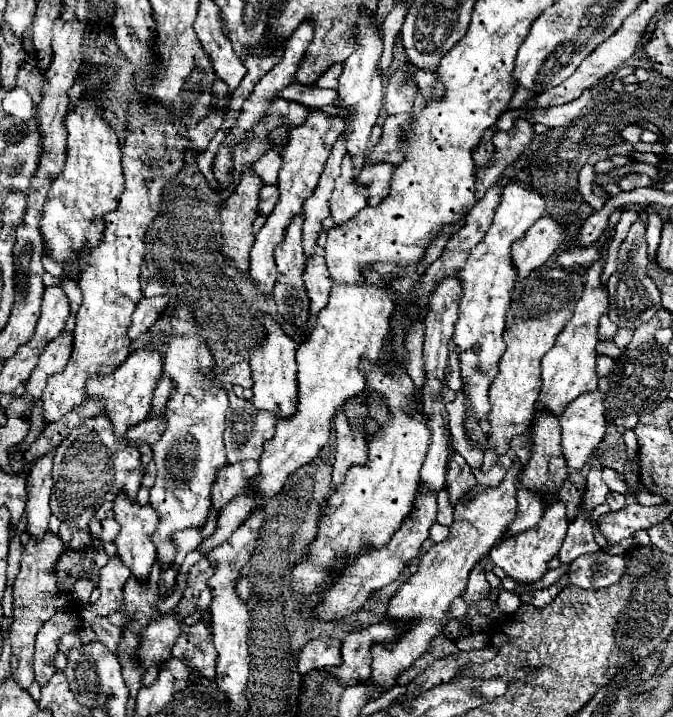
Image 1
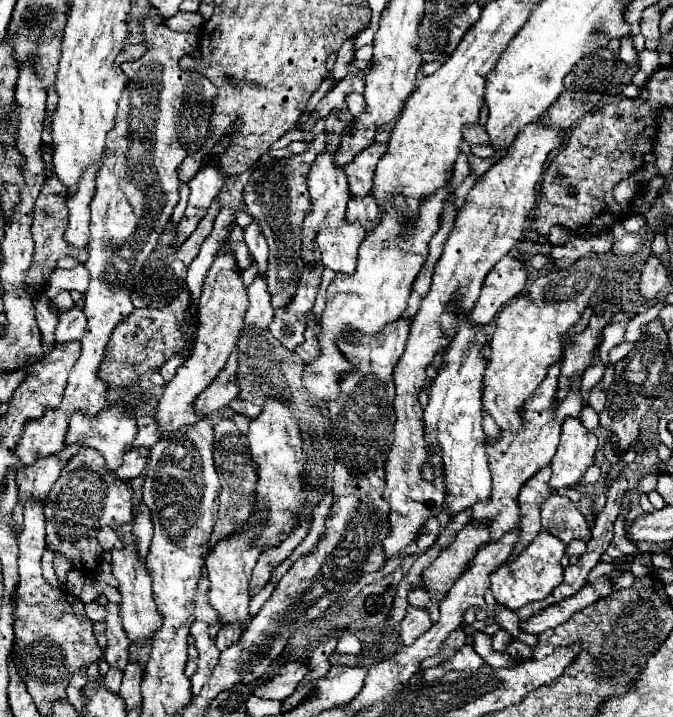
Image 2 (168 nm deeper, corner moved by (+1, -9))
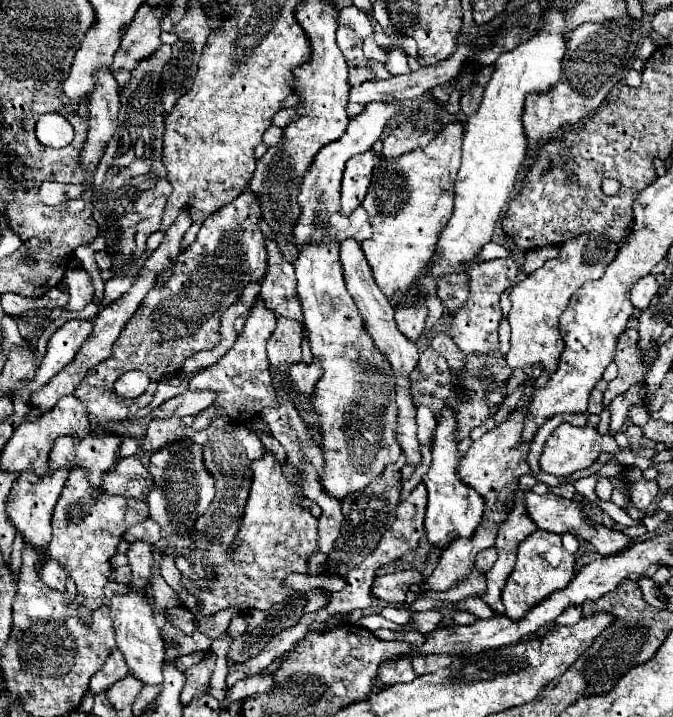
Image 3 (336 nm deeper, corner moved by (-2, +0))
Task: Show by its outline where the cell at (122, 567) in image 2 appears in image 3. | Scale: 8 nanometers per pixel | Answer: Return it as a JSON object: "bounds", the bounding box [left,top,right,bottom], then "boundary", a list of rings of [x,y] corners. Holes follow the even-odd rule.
{"bounds":[110,583,164,685],"boundary":[[[130,583],[126,587],[128,587],[128,593],[116,593],[110,605],[110,615],[116,631],[116,647],[122,651],[128,663],[128,669],[134,677],[138,677],[146,685],[158,685],[162,683],[164,639],[154,619],[154,605],[150,601],[152,597],[142,589],[134,589]]]}

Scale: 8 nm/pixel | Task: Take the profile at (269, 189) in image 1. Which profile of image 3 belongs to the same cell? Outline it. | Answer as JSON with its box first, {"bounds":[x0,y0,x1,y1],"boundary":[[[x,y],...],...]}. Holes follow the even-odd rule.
{"bounds":[260,239,302,321],"boundary":[[[264,239],[264,245],[268,251],[268,269],[260,281],[260,297],[264,299],[266,307],[272,309],[276,315],[302,321],[302,307],[298,301],[294,267],[286,263],[272,239]]]}

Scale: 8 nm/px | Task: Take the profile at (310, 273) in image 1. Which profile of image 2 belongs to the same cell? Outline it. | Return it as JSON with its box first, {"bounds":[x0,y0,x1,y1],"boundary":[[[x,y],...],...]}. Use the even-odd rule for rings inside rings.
{"bounds":[295,314,321,364],"boundary":[[[309,314],[309,322],[307,322],[307,330],[305,330],[305,342],[295,348],[295,354],[299,354],[303,364],[311,364],[319,356],[319,352],[321,352],[319,324],[315,324],[313,314]]]}

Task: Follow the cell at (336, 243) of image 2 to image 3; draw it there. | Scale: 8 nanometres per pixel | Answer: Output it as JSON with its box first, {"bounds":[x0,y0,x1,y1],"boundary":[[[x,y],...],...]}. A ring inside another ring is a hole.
{"bounds":[340,237,422,465],"boundary":[[[348,237],[346,241],[340,243],[340,265],[344,271],[346,287],[348,287],[350,295],[354,297],[356,307],[360,309],[360,313],[364,317],[364,325],[366,325],[370,337],[374,339],[374,345],[380,349],[380,353],[392,365],[392,371],[396,377],[396,405],[398,405],[398,429],[396,429],[396,433],[398,433],[398,441],[400,441],[400,447],[406,451],[406,461],[412,465],[418,465],[422,457],[420,457],[420,443],[416,437],[416,407],[414,407],[412,395],[410,395],[410,373],[416,367],[418,357],[420,357],[418,345],[412,341],[406,341],[406,337],[402,337],[402,333],[398,331],[396,321],[394,321],[394,307],[382,295],[378,285],[374,283],[372,273],[370,273],[370,265],[362,253],[360,243],[354,237]]]}

